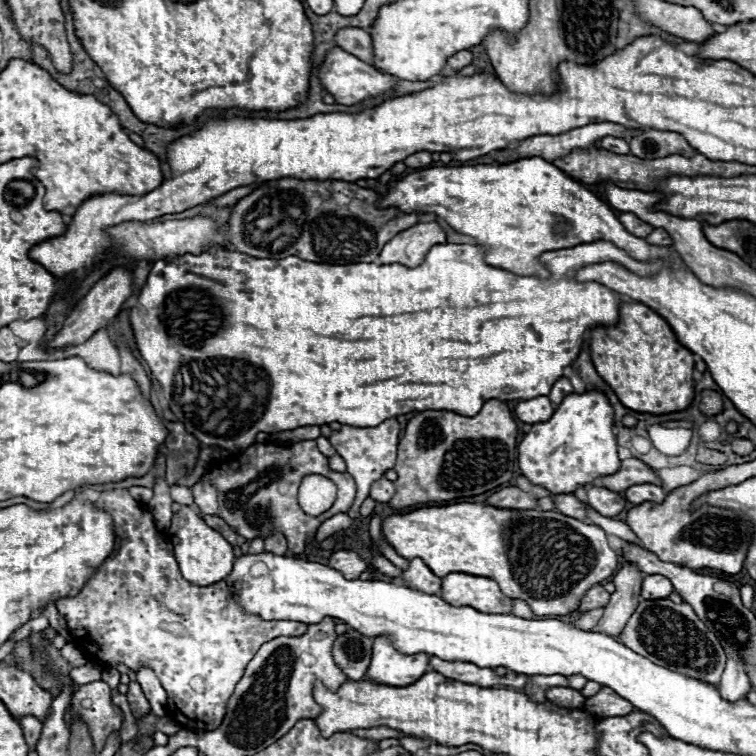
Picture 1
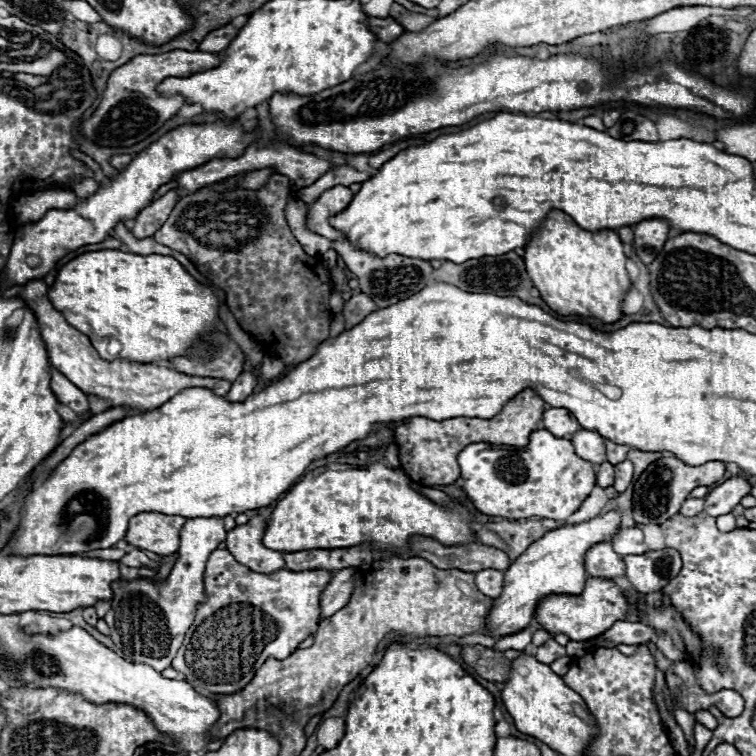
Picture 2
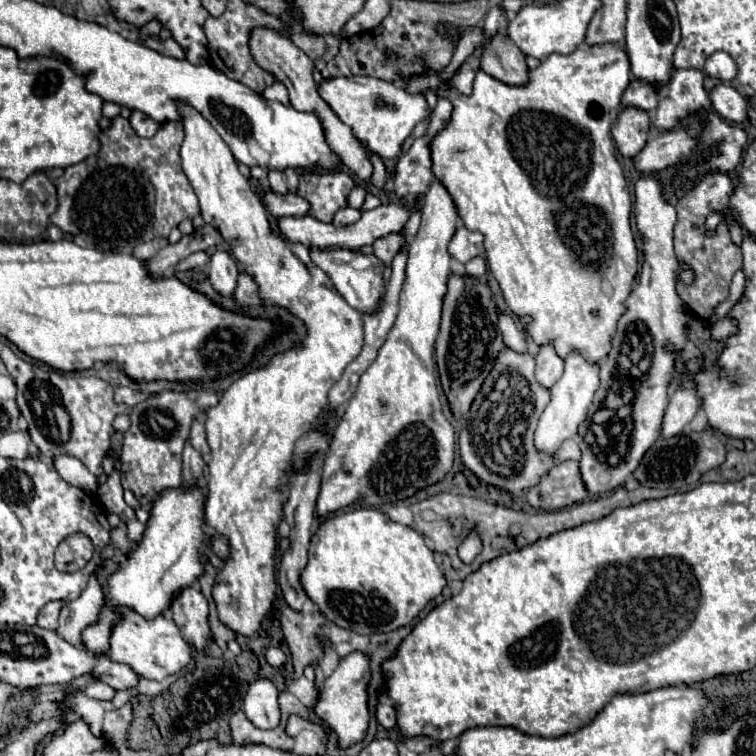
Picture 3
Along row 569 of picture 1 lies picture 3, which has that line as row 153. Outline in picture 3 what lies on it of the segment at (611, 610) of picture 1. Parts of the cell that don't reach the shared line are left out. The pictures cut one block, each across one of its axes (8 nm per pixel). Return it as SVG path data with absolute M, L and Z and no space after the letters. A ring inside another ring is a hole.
M624 108L612 128L612 138L622 156L634 158L646 144L650 132L650 116L642 108Z

